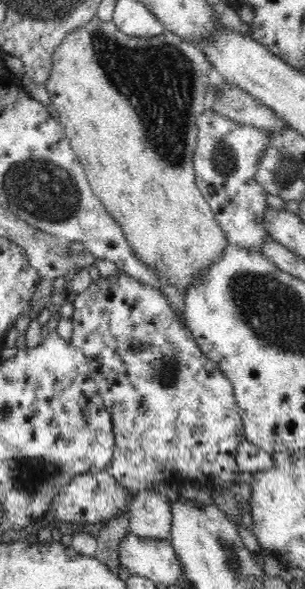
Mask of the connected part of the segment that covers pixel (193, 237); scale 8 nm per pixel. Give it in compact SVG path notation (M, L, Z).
M95 16L91 21L87 21L81 29L69 33L63 39L63 43L59 43L59 47L55 49L55 55L51 57L51 75L48 76L45 83L47 93L59 112L59 119L65 127L67 138L70 140L77 158L83 164L94 194L102 201L109 215L119 224L135 256L151 269L158 271L161 279L172 283L172 286L183 295L187 291L187 287L191 287L191 283L195 283L209 271L211 263L223 258L225 249L228 247L228 238L223 228L219 225L209 202L205 200L197 186L193 167L199 134L198 120L207 109L207 91L210 87L207 75L210 67L210 61L201 48L191 42L181 40L177 34L167 29L163 34L152 38L138 38L119 31L113 20L105 22Z

